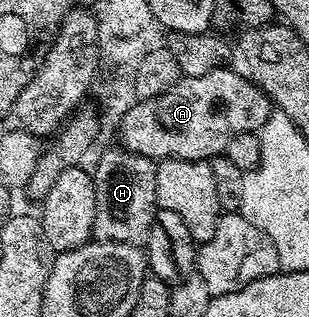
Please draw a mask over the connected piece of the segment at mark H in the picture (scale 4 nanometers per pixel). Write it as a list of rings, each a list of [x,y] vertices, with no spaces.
[[[115,145],[100,155],[96,163],[95,238],[114,243],[147,244],[150,225],[157,213],[156,163],[133,151]]]

